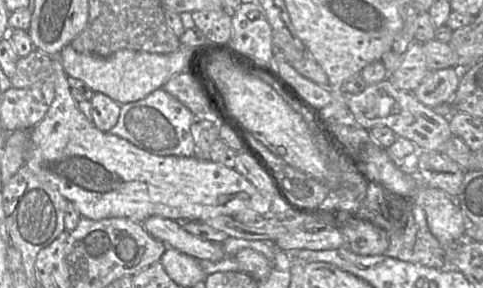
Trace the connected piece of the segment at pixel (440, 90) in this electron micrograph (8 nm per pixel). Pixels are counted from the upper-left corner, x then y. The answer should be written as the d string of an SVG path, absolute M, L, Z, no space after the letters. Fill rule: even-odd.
M445 68L432 71L413 92L425 106L434 108L451 100L458 88L461 70Z

